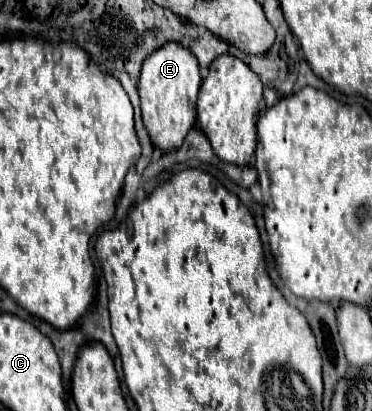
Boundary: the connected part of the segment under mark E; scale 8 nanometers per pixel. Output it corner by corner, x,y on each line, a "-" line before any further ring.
178,42
164,44
144,60
138,80
138,92
142,100
140,106
142,106
144,126
156,148
170,152
176,150
176,146
182,146
186,134
196,122
196,96
200,84
202,76
198,60
188,48
184,48

